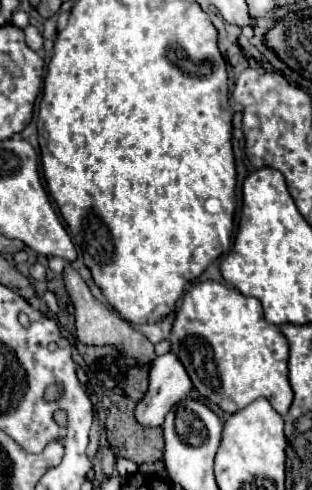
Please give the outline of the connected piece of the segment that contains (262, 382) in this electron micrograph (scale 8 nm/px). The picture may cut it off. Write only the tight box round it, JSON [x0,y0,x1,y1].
[171,281,293,415]

